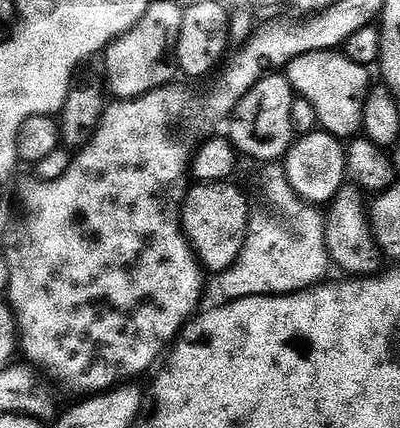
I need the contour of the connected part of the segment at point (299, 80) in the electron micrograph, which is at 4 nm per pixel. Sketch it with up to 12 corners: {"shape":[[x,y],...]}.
{"shape":[[341,51],[287,66],[294,94],[331,136],[362,132],[366,66]]}

